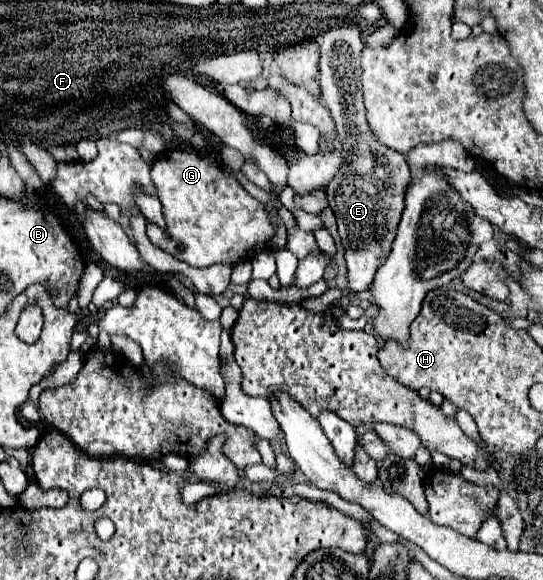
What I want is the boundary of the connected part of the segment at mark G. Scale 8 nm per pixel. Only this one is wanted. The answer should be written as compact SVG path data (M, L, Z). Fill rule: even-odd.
M172 152L162 156L152 166L152 182L158 190L158 198L162 200L162 212L166 218L166 228L160 230L156 224L146 224L146 234L154 246L172 254L174 258L194 266L194 268L208 268L212 264L226 264L234 266L246 260L252 260L262 248L270 246L270 238L274 236L274 228L268 220L264 206L252 198L232 176L224 176L224 172L208 162L208 154L202 152ZM178 246L184 246L180 250Z

